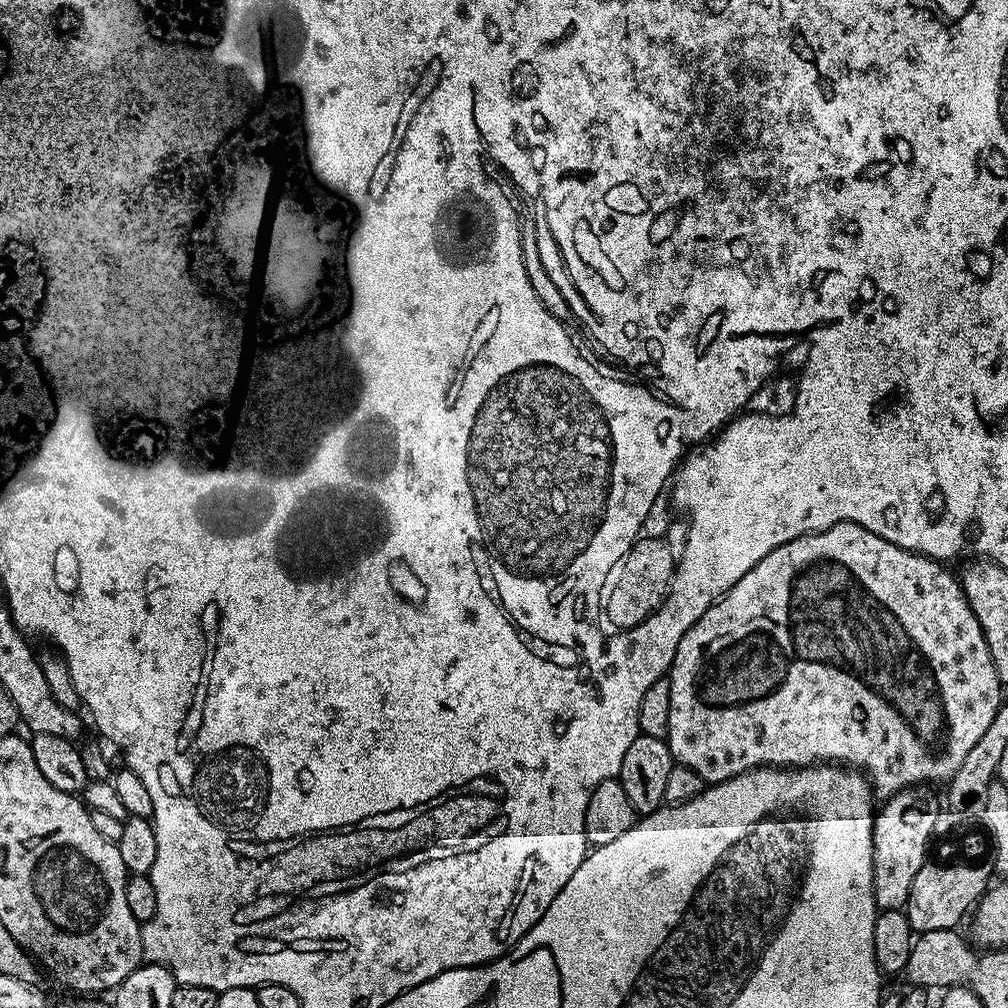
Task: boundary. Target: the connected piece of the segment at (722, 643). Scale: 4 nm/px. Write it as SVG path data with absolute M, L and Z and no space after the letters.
M845 520L840 524L830 526L824 532L810 532L806 536L799 536L793 540L788 539L785 544L777 548L772 547L770 554L766 554L766 558L762 558L762 562L758 562L758 566L751 568L745 576L738 578L738 582L734 582L734 586L725 596L709 603L706 614L702 614L702 618L698 618L698 622L694 622L694 626L690 626L690 630L686 630L682 642L678 642L678 650L674 654L674 662L670 669L670 675L667 677L670 682L670 726L666 739L668 749L672 752L673 761L681 768L694 770L708 786L721 784L730 778L741 776L743 772L750 772L754 768L769 766L806 768L809 764L821 762L839 762L841 765L863 770L870 777L873 793L881 798L893 796L895 792L901 792L903 788L910 788L913 784L937 786L936 784L942 783L943 780L951 781L955 777L956 771L962 766L963 760L966 759L966 754L970 754L970 750L978 742L978 738L982 738L982 734L986 734L986 730L994 721L994 716L1002 703L1002 697L1000 697L1002 683L994 662L990 658L990 650L986 646L982 626L978 622L978 618L974 618L974 610L970 610L968 599L964 597L964 589L961 588L959 579L955 575L951 576L944 568L947 567L941 561L933 560L931 556L921 556L919 552L910 552L907 547L900 548L896 544L886 542L886 538L882 538L878 533L866 530L861 524Z

